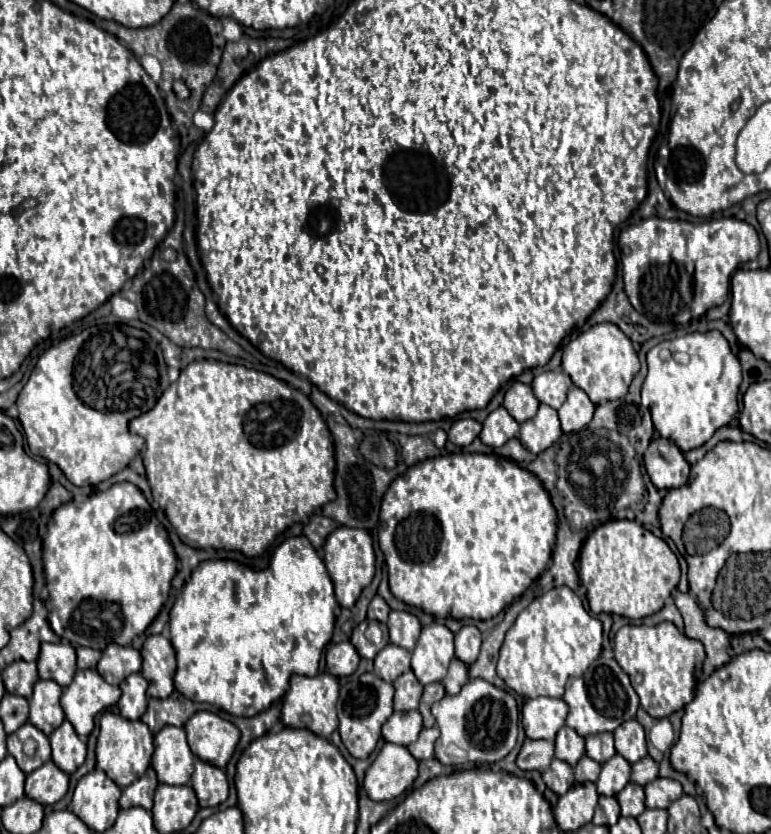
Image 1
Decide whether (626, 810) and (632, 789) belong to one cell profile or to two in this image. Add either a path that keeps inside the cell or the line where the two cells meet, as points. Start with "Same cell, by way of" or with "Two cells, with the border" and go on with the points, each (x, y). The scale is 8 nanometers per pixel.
Same cell, by way of (624, 799)

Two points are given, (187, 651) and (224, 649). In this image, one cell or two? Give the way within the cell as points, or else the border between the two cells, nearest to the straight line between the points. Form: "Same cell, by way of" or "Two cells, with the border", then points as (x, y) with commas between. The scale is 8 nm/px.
Same cell, by way of (206, 652)

